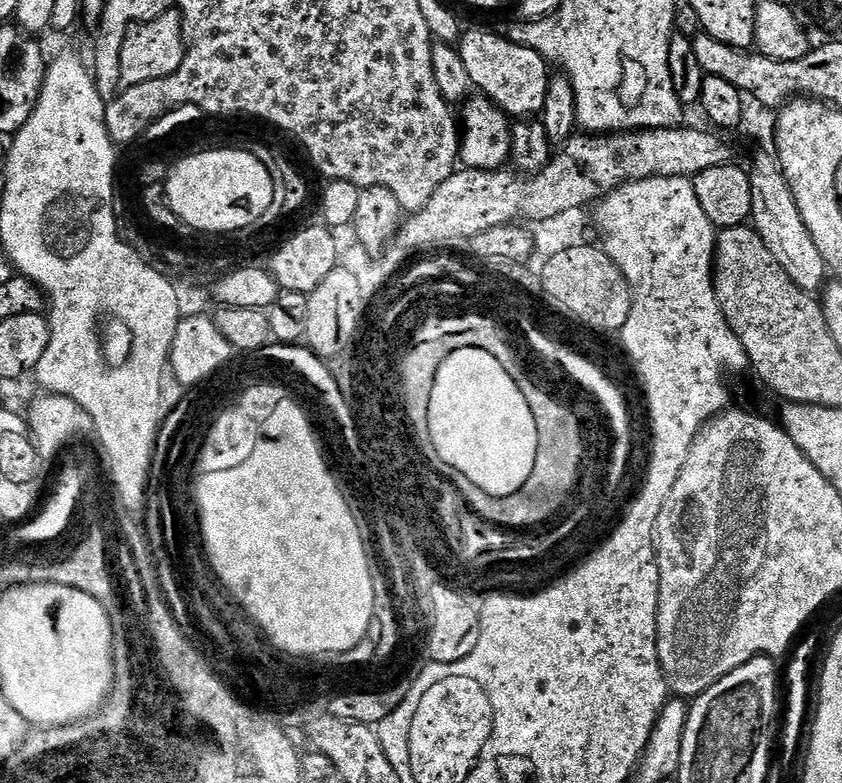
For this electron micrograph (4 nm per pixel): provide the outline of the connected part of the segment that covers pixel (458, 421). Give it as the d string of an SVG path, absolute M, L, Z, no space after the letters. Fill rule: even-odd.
M485 348L454 350L454 354L438 366L434 390L426 393L427 404L426 436L436 459L444 468L458 470L458 474L470 478L478 490L491 496L511 496L526 486L526 478L530 478L530 470L534 470L534 454L538 452L538 430L522 390L518 390L514 378L506 374L502 362L498 362L494 354Z

